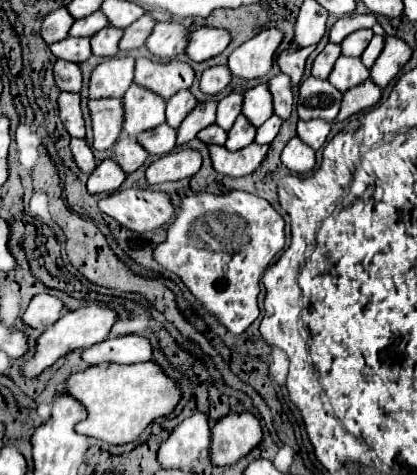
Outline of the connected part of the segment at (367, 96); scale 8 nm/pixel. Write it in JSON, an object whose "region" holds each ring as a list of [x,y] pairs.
{"region":[[[367,79],[359,87],[353,87],[347,93],[343,93],[339,115],[337,115],[335,121],[343,121],[343,119],[347,119],[347,117],[351,117],[355,113],[361,113],[361,111],[373,107],[379,99],[381,99],[381,89],[377,89],[377,85],[373,85]]]}

